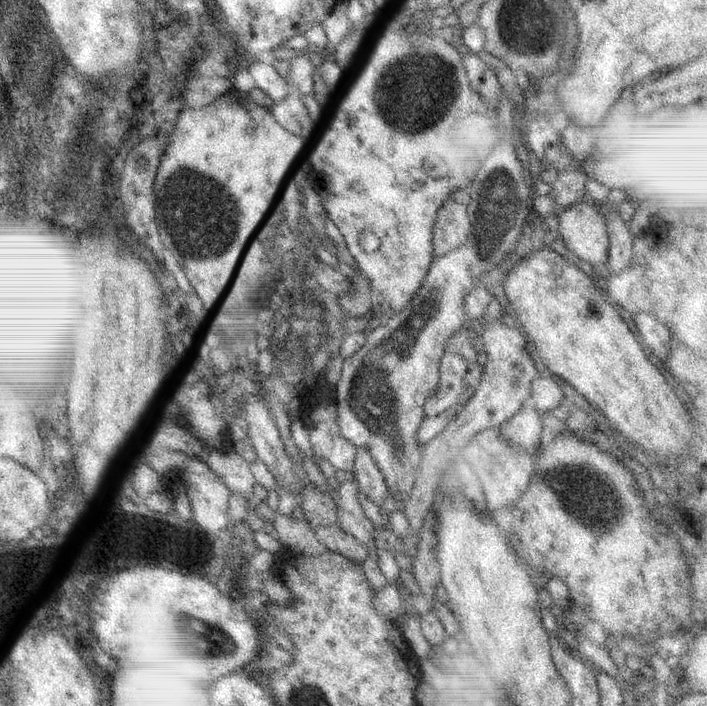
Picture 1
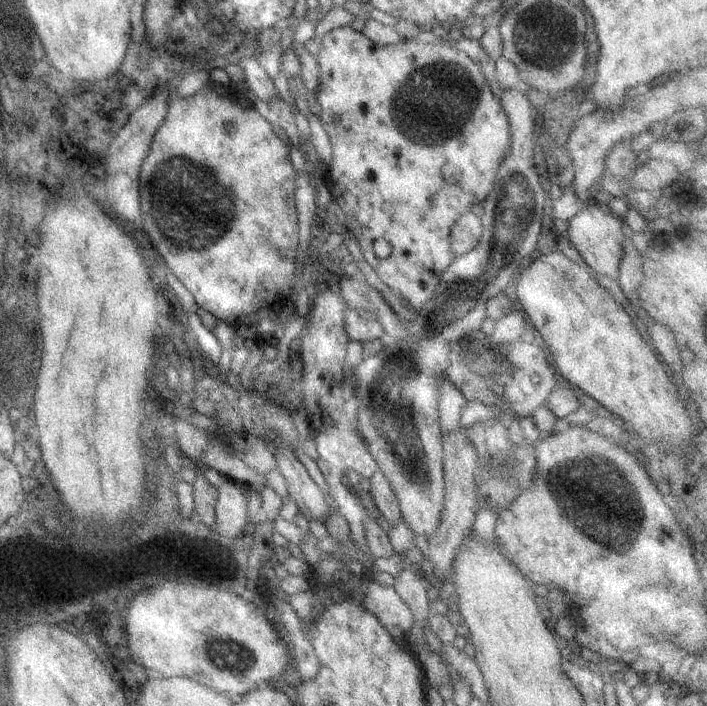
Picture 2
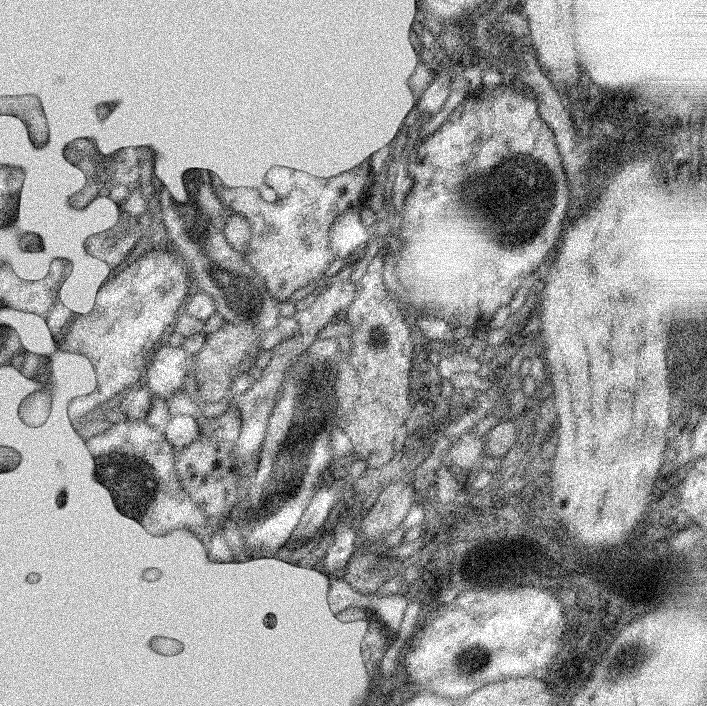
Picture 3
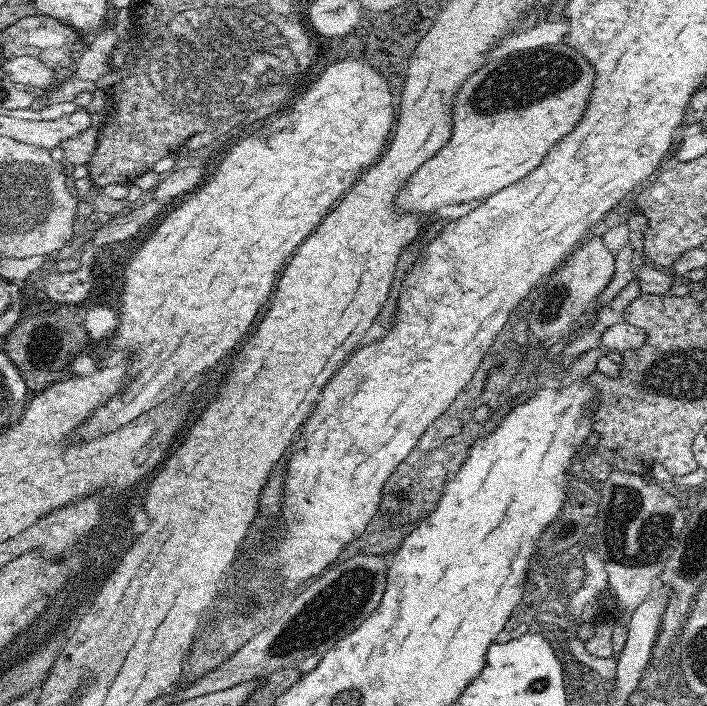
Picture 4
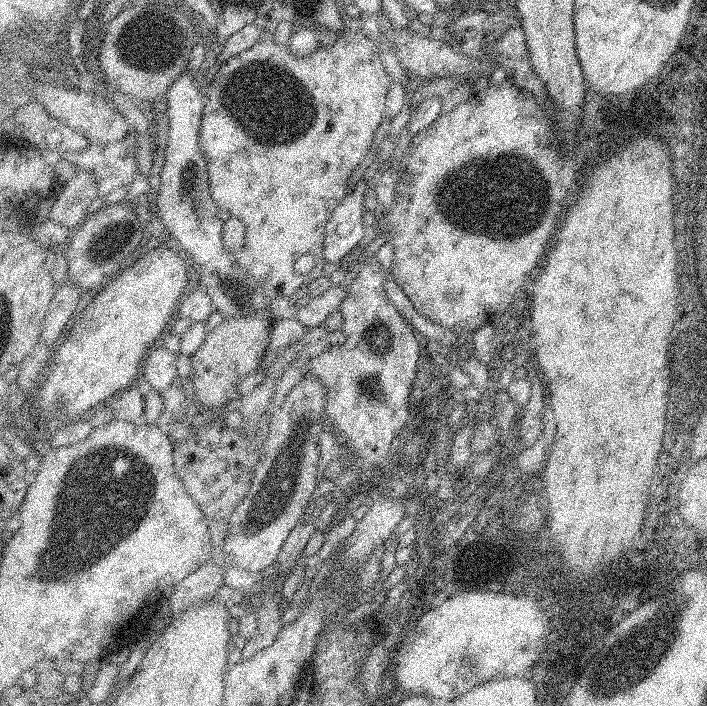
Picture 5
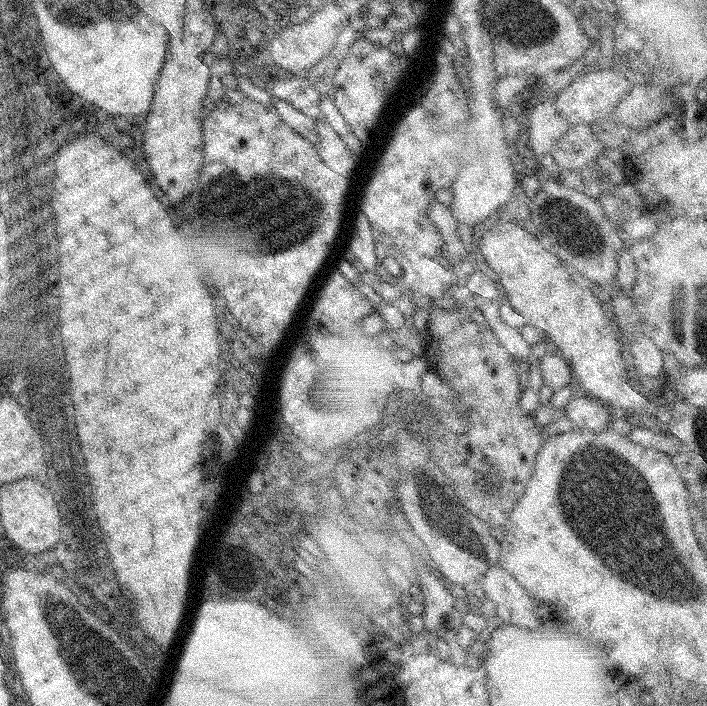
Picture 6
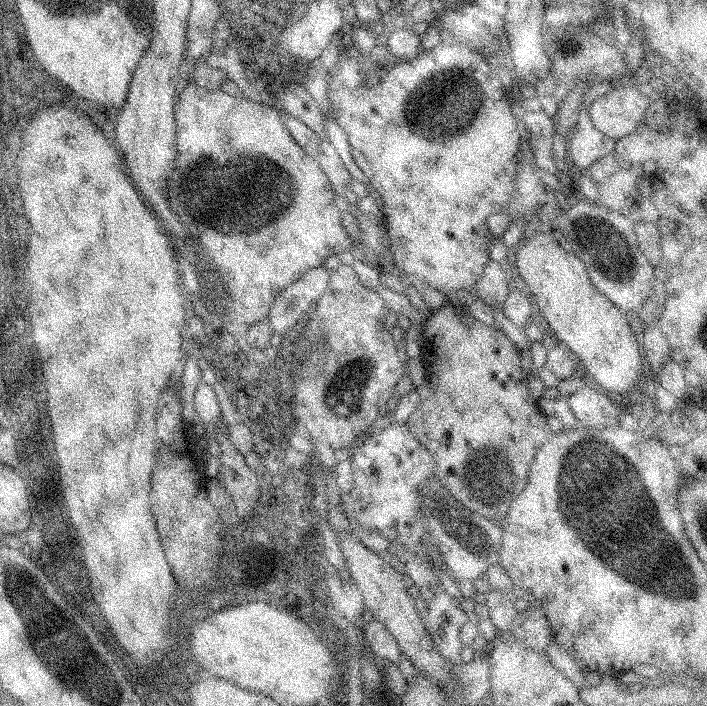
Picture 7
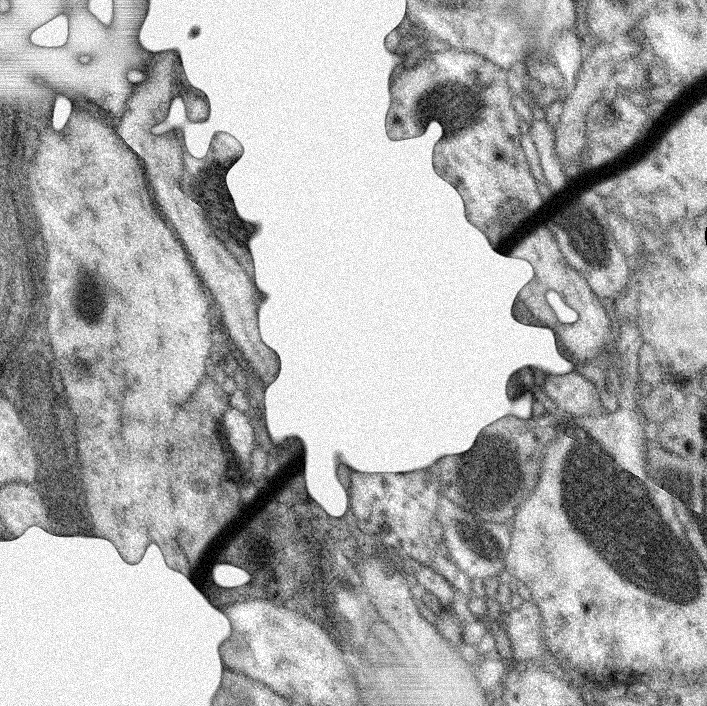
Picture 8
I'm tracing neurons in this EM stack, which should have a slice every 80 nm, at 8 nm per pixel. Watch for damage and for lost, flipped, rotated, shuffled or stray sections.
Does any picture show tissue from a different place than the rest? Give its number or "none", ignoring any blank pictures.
4

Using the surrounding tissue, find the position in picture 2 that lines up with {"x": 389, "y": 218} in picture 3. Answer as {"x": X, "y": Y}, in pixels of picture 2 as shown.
{"x": 317, "y": 218}

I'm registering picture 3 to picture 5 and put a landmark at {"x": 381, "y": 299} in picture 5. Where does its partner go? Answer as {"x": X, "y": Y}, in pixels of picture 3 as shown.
{"x": 381, "y": 299}

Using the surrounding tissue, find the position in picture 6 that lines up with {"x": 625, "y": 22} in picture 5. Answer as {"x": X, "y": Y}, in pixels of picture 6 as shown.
{"x": 105, "y": 37}

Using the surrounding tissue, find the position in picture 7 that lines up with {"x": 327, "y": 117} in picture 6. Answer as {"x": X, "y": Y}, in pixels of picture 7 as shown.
{"x": 316, "y": 118}

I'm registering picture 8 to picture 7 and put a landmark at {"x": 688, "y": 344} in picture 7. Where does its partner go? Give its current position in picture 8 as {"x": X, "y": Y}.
{"x": 664, "y": 325}

